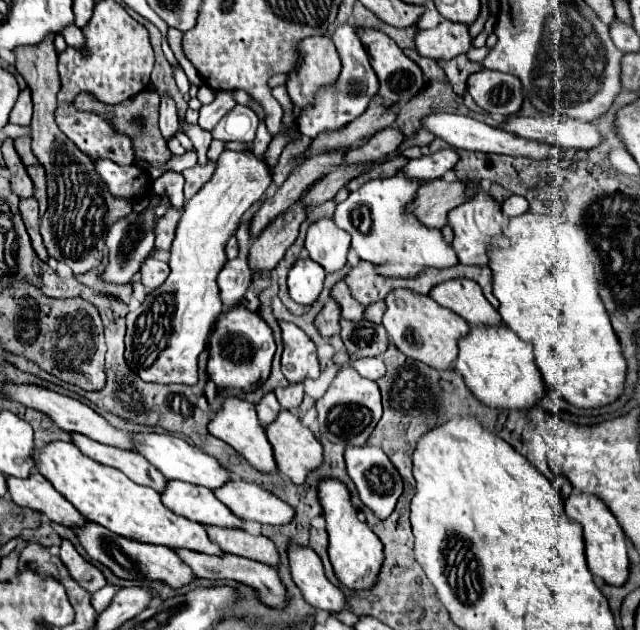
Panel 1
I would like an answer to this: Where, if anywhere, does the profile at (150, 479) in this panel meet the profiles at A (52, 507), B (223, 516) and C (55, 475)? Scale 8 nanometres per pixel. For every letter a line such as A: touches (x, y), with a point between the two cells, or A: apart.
A: apart
B: touches (164, 488)
C: touches (115, 468)

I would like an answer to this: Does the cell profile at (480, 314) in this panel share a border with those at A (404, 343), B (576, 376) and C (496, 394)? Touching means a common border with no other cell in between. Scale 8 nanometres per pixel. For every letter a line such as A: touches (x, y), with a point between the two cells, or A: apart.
A: touches (449, 309)
B: touches (500, 317)
C: touches (483, 326)

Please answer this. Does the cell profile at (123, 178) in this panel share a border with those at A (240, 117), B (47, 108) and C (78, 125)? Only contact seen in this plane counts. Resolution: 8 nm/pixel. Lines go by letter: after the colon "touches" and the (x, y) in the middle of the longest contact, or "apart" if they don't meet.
A: apart
B: touches (107, 185)
C: touches (114, 161)

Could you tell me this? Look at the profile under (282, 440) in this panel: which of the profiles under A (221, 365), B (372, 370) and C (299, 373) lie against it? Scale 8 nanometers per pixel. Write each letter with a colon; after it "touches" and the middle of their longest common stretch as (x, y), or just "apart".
A: apart
B: apart
C: apart

